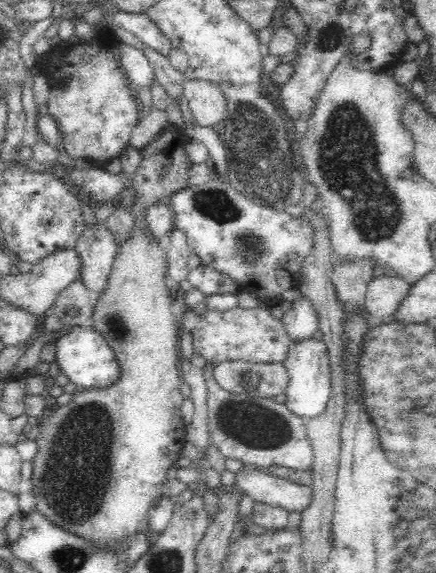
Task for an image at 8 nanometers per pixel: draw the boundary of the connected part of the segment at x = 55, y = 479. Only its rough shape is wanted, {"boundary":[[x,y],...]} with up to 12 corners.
{"boundary":[[188,136],[140,152],[130,238],[88,326],[120,375],[41,420],[49,522],[118,550],[181,457],[180,324],[147,205]]}

